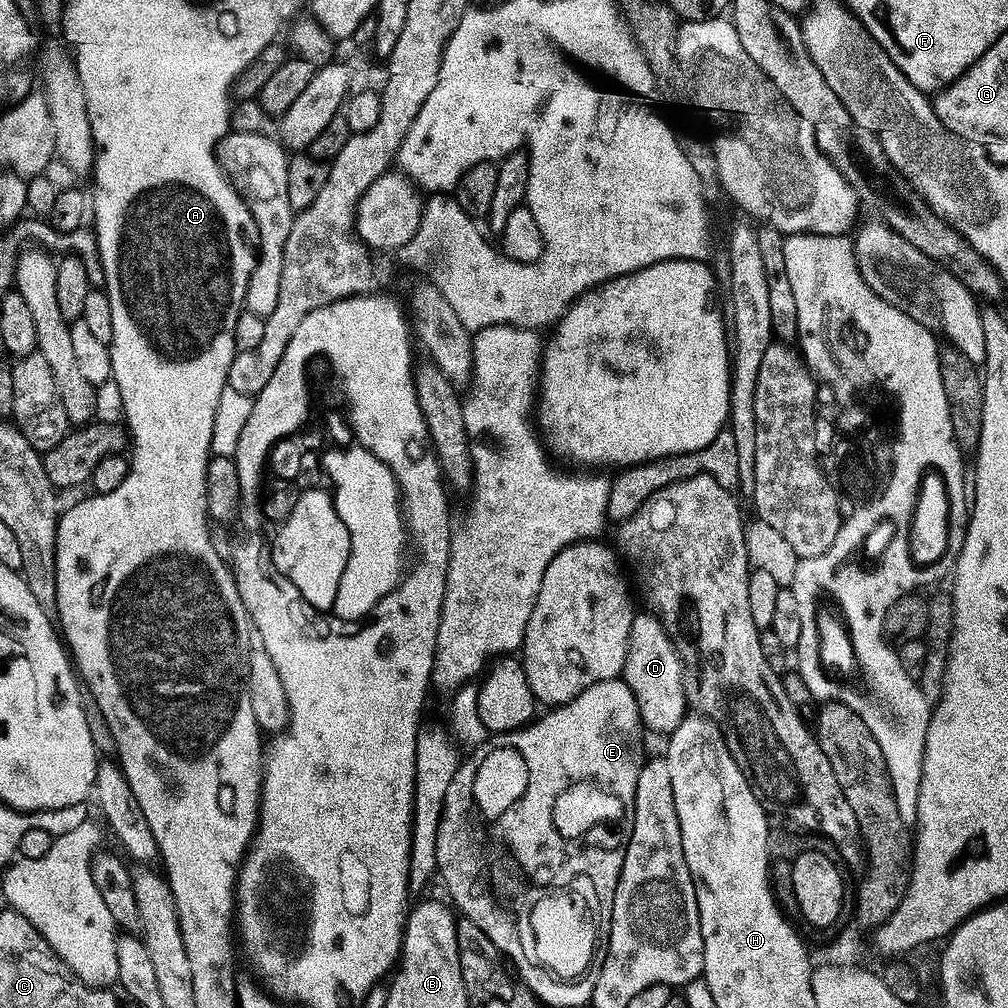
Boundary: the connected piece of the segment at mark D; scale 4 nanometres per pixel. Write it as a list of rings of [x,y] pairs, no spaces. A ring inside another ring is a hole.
[[[637,615],[630,632],[628,661],[622,679],[630,686],[638,702],[645,729],[649,733],[657,732],[658,735],[664,736],[663,738],[670,738],[690,715],[684,658],[659,616],[647,615]]]

